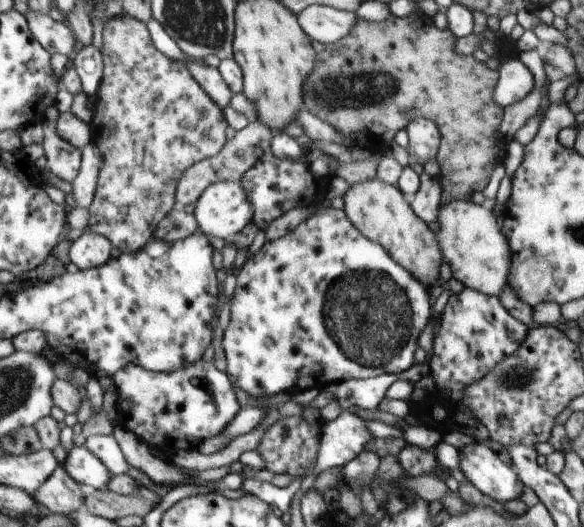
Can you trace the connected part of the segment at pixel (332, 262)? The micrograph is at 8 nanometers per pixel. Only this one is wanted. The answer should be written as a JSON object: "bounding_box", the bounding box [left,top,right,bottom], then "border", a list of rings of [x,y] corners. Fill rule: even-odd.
{"bounding_box":[221,208,433,398],"border":[[[321,208],[315,214],[311,214],[307,220],[297,224],[295,230],[285,234],[277,240],[264,241],[259,252],[251,258],[246,258],[239,273],[236,276],[235,289],[229,302],[230,319],[223,331],[221,346],[225,356],[225,374],[229,373],[233,388],[239,388],[247,392],[253,398],[261,396],[273,396],[277,392],[299,392],[305,388],[323,389],[323,384],[339,382],[343,380],[355,380],[375,378],[383,374],[398,374],[413,366],[414,352],[417,346],[419,334],[431,318],[430,309],[433,294],[413,278],[408,271],[397,263],[380,244],[371,242],[360,233],[351,223],[351,220],[342,210]],[[355,334],[357,334],[357,366],[355,366]]]}

